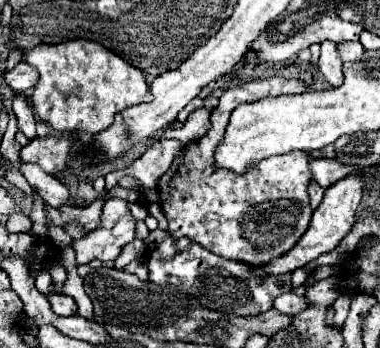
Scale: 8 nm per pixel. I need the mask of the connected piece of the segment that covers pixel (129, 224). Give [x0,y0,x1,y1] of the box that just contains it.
[75,198,135,264]

